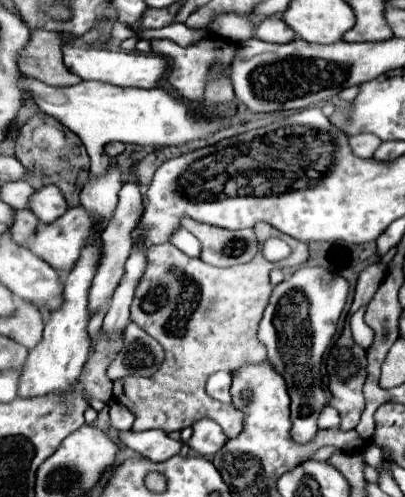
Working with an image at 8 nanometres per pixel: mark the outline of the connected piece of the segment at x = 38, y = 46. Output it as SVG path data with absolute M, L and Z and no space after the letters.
M34 31L26 47L18 55L18 69L22 75L40 79L48 85L74 85L80 83L78 75L70 73L62 63L62 47L74 43L76 39L66 39L62 33Z

